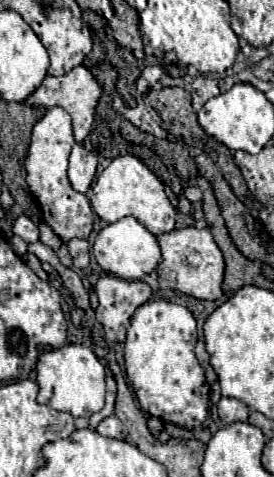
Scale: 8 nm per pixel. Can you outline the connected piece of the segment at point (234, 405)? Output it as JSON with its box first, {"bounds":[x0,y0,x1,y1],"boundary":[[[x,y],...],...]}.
{"bounds":[217,397,249,425],"boundary":[[[221,397],[217,405],[217,413],[219,413],[219,419],[227,425],[249,419],[249,407],[243,401],[231,399],[231,397]]]}

